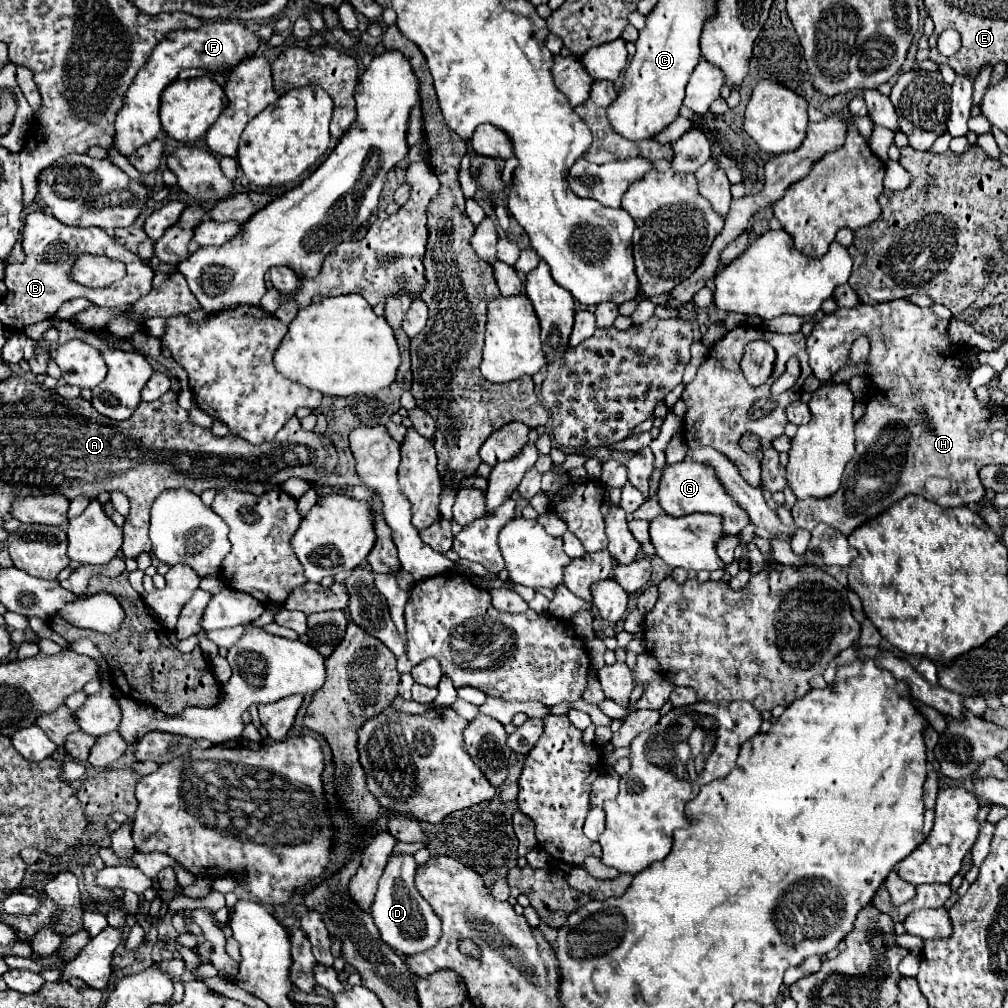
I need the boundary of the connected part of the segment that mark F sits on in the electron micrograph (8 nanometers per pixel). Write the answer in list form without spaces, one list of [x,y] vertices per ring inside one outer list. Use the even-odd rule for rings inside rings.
[[[202,26],[198,30],[174,30],[170,32],[156,48],[148,64],[140,68],[140,72],[132,80],[132,88],[128,88],[124,96],[124,104],[116,114],[116,136],[114,148],[122,156],[130,156],[136,148],[152,142],[162,132],[158,108],[160,108],[160,92],[178,78],[184,68],[206,68],[208,72],[224,72],[232,70],[232,66],[240,64],[244,58],[252,56],[260,46],[260,38],[246,30],[244,26]]]

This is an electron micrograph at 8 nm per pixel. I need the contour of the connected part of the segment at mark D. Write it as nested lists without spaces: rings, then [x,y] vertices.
[[[392,856],[386,864],[386,870],[380,878],[378,892],[372,902],[372,918],[376,928],[380,930],[382,940],[398,954],[412,956],[418,952],[424,952],[438,944],[442,936],[442,924],[436,912],[432,912],[432,906],[420,896],[414,884],[416,878],[416,862],[412,856]]]

